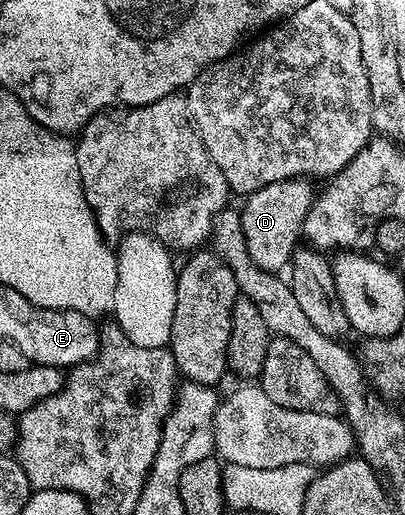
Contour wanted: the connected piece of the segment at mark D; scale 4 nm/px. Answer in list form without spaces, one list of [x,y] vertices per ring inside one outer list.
[[[305,178],[280,180],[244,197],[245,205],[239,208],[241,226],[247,254],[251,254],[251,262],[255,262],[255,266],[268,272],[280,273],[290,263],[293,249],[302,235],[301,227],[315,199],[315,188],[309,184],[312,183]]]

